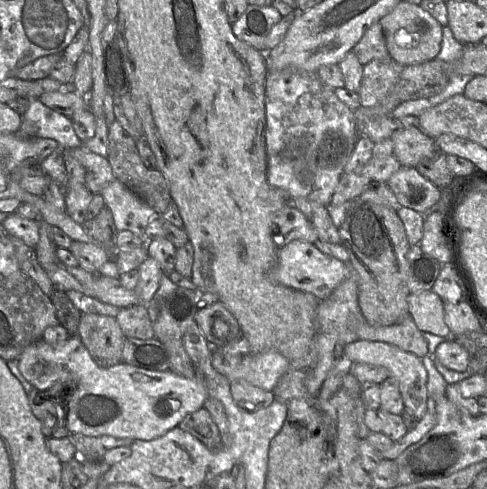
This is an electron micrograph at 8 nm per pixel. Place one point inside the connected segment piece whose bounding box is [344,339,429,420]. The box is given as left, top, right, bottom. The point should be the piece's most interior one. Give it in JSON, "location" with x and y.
{"location":[408,369]}

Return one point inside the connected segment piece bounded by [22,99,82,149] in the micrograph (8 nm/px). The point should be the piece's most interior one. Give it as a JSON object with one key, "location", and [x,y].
{"location":[51,124]}

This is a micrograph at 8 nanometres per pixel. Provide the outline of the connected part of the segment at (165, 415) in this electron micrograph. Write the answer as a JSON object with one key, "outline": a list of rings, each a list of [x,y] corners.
{"outline":[[[70,336],[65,342],[58,342],[57,345],[49,345],[41,339],[27,346],[18,358],[18,368],[23,377],[39,391],[46,391],[56,383],[66,386],[66,426],[70,434],[153,440],[177,427],[188,414],[204,407],[209,395],[205,380],[198,374],[186,378],[170,369],[153,371],[126,363],[108,368],[100,367],[78,336]]]}

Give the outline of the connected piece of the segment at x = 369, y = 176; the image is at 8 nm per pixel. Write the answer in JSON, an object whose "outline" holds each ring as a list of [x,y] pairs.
{"outline":[[[394,155],[372,157],[366,164],[359,166],[350,173],[343,173],[336,186],[330,205],[340,205],[359,197],[365,190],[379,184],[388,183],[389,178],[401,168]]]}

